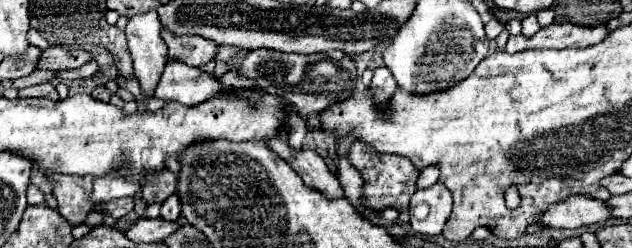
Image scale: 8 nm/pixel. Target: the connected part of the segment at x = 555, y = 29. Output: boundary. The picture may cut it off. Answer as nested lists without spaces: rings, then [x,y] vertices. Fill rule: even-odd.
[[[552,24],[540,30],[534,38],[524,38],[522,34],[510,36],[506,42],[506,52],[520,52],[524,48],[586,48],[602,42],[610,30],[606,26],[584,28],[574,24]]]

